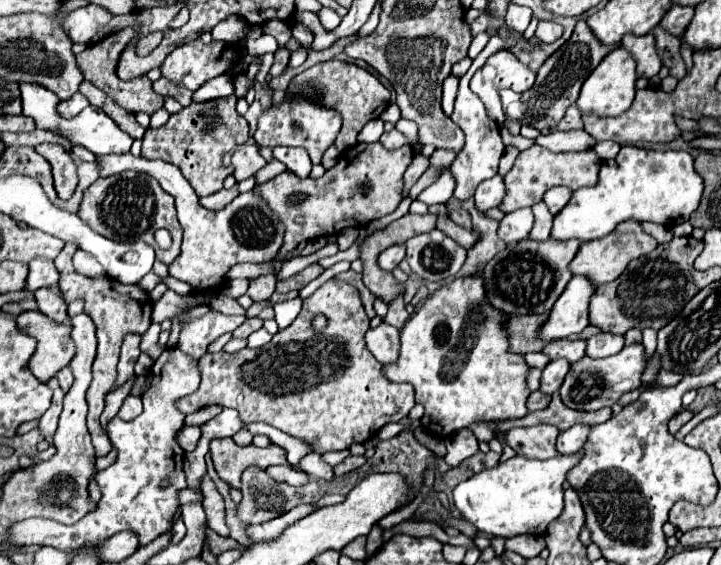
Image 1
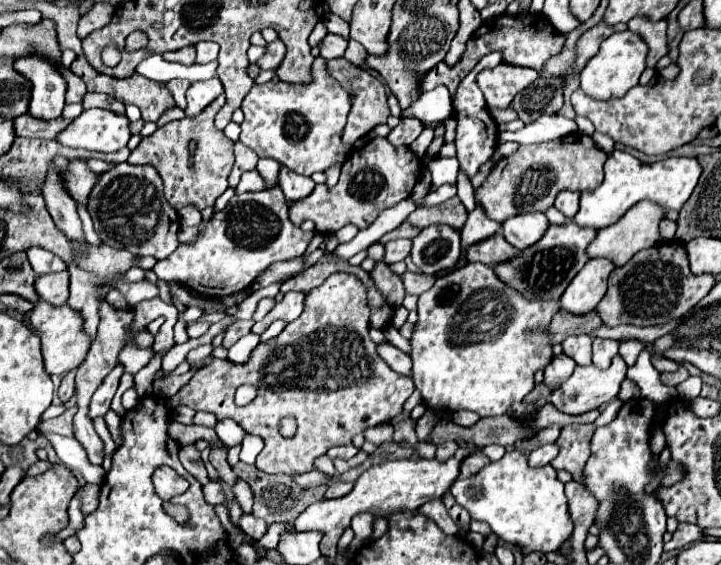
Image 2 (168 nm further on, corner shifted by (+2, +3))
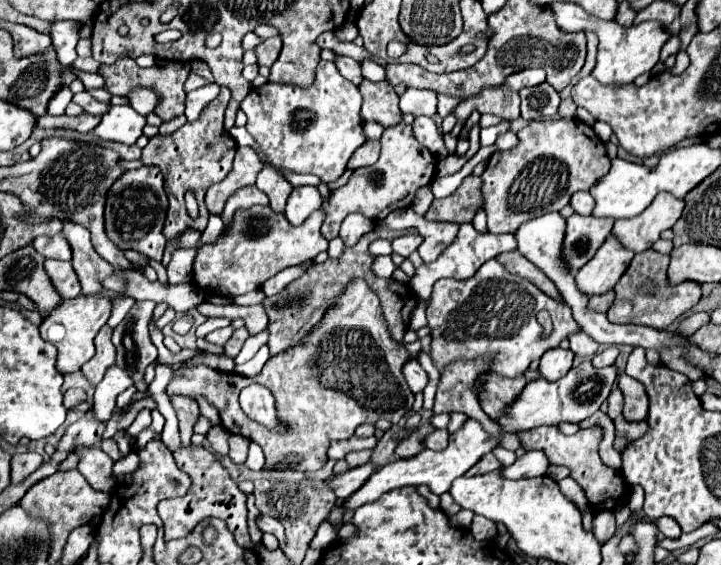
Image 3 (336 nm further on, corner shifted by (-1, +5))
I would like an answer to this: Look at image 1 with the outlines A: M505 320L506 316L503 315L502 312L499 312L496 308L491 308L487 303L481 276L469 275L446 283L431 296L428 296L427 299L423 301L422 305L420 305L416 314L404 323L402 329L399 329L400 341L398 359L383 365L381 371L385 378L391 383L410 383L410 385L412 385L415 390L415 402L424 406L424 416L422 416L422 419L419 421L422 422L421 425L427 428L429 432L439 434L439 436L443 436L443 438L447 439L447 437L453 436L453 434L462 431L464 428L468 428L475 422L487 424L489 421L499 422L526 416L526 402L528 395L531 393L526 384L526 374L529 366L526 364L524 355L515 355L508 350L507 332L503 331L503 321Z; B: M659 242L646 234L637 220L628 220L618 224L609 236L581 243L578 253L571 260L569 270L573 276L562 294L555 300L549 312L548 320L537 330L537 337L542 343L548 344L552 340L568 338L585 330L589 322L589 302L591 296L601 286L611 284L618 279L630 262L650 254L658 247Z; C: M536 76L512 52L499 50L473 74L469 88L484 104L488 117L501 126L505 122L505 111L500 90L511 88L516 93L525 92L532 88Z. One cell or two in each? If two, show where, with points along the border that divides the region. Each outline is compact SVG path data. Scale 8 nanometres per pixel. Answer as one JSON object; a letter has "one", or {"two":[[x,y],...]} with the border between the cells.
{"A":"one","B":{"two":[[573,277],[575,275],[584,276],[594,291]]},"C":"one"}

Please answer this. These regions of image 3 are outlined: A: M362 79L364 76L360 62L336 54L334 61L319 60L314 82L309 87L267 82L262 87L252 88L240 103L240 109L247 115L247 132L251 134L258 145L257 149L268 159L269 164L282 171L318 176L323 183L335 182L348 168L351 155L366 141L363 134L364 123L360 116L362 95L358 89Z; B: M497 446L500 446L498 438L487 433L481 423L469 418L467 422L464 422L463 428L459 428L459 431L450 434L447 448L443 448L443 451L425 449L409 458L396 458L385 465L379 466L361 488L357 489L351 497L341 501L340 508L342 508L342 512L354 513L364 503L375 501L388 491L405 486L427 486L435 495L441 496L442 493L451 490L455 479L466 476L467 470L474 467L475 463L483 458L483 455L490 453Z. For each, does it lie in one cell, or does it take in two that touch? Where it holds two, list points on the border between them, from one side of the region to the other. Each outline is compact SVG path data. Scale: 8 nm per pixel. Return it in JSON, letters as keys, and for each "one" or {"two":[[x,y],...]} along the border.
{"A":{"two":[[334,61],[336,69],[357,86]]},"B":"one"}

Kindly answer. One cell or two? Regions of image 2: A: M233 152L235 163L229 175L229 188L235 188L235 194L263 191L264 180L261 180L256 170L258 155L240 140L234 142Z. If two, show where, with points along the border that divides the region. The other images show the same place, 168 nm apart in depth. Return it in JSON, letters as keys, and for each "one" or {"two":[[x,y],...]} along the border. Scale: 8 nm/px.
{"A":{"two":[[255,170],[246,171],[237,182],[235,188]]}}

